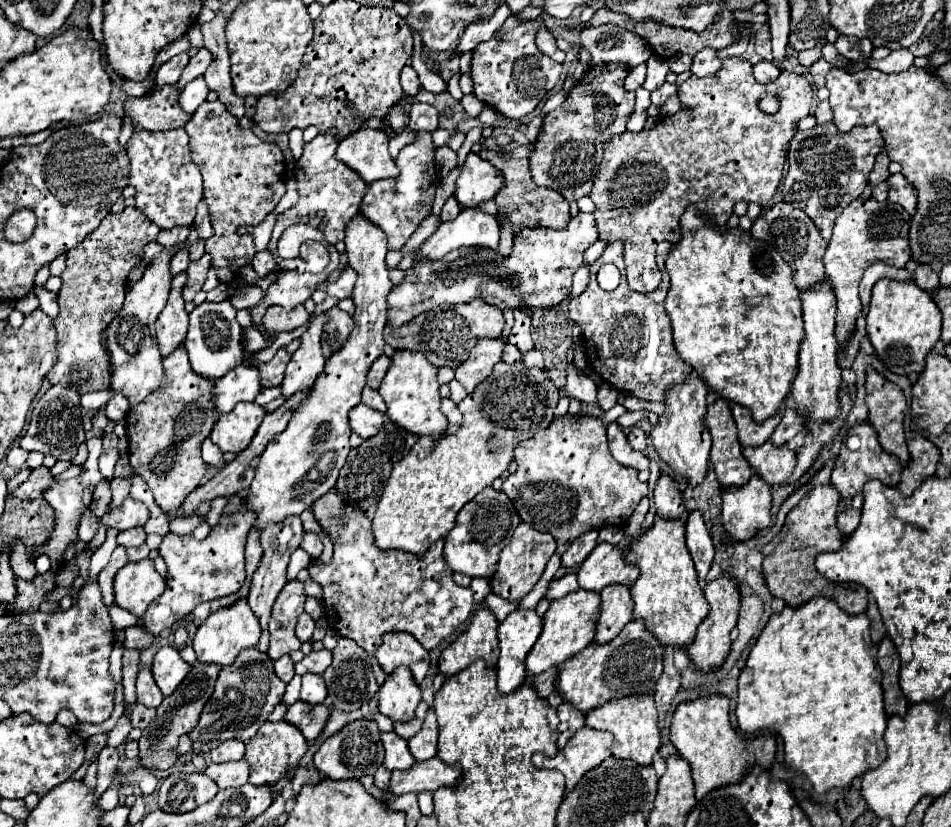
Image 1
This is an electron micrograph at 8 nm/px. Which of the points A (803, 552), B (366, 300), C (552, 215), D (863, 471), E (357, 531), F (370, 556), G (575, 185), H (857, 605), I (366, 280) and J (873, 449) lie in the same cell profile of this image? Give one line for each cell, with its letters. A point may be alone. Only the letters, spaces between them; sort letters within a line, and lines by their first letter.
A H
B I
C
D J
E F
G

